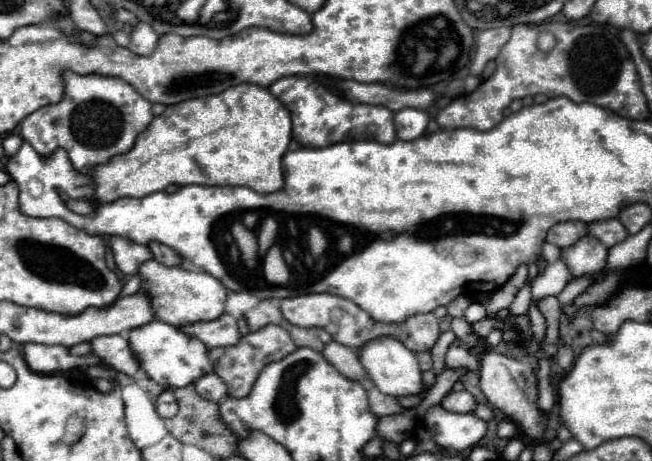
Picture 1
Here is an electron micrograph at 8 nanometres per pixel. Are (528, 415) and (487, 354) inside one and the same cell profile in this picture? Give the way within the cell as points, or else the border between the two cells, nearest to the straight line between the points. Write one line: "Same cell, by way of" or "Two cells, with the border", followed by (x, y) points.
Same cell, by way of (507, 386)

